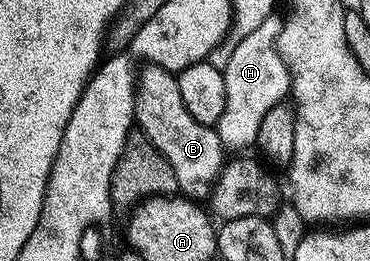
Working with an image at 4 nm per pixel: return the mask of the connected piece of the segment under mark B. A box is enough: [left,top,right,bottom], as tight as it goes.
[134,66,224,202]

